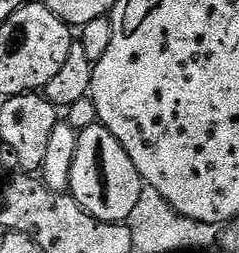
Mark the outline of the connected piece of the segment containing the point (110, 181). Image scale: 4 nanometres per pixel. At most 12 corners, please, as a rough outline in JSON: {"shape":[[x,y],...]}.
{"shape":[[97,122],[79,132],[69,194],[126,224],[143,179]]}

